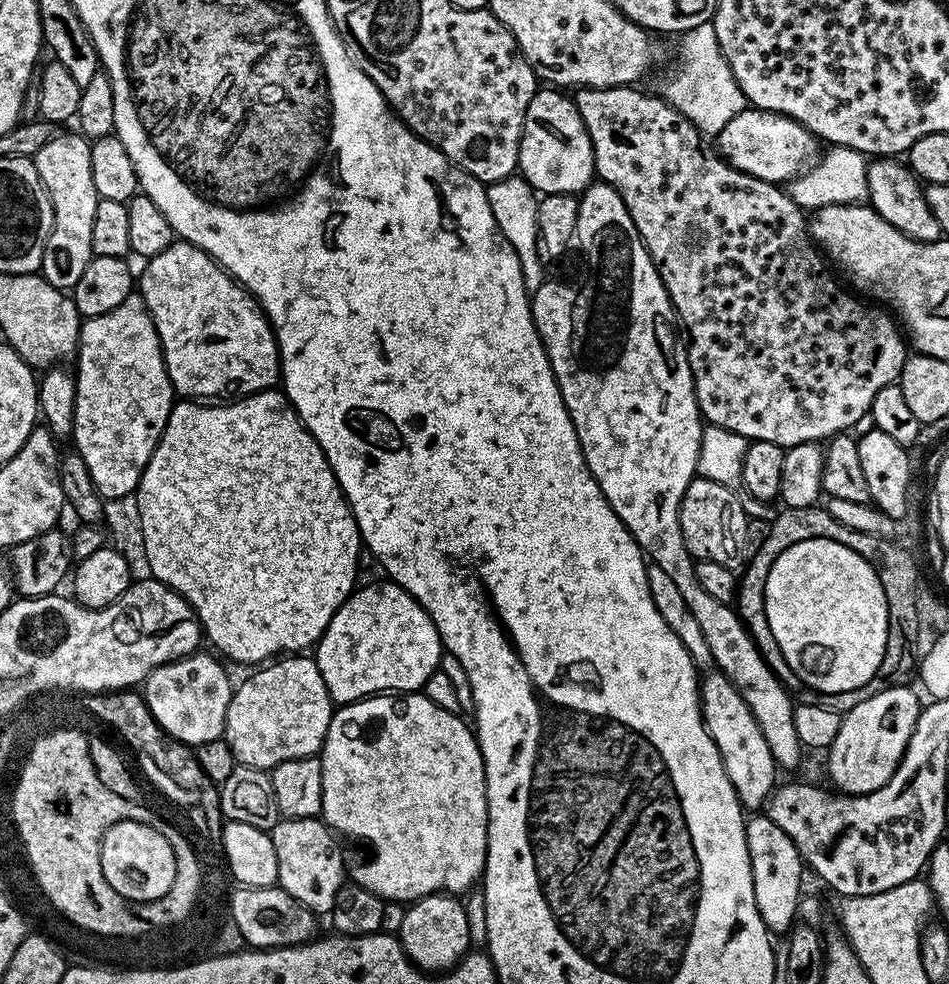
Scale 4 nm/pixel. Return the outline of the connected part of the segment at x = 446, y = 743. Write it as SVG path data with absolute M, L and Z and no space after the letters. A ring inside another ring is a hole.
M377 694L356 701L355 704L339 705L332 713L332 721L326 730L324 746L318 753L322 766L322 819L329 828L348 837L351 832L364 832L364 836L372 836L376 844L380 844L380 860L372 864L372 868L360 868L351 879L366 890L370 890L385 902L415 902L424 896L432 896L436 892L445 894L467 893L471 884L481 879L484 874L484 863L488 853L488 799L486 798L486 774L484 759L480 753L480 743L476 740L475 731L464 725L463 715L442 710L442 706L434 706L424 694L404 694L404 704L392 704L392 694ZM376 716L384 720L384 732L380 732L380 740L376 736L368 736L368 724L376 724Z

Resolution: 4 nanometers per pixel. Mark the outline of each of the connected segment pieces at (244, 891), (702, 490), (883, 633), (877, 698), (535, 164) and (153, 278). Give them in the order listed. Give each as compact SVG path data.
M279 886L271 888L245 888L235 889L232 896L232 912L230 918L242 930L247 947L252 950L266 948L289 948L295 944L307 944L317 935L317 913L306 906L302 906L286 890Z
M694 478L688 483L688 489L680 503L680 529L689 554L696 560L718 562L735 569L746 556L748 521L749 517L744 514L739 495L726 486L703 478Z
M826 538L803 540L790 546L790 550L782 550L775 558L774 566L766 569L766 618L784 660L793 668L801 685L809 684L813 693L850 691L866 686L882 665L888 632L886 594L876 569L866 558L854 554L854 550Z
M904 687L886 688L843 713L838 734L826 752L828 772L841 793L867 794L890 782L922 709L915 694Z
M541 87L526 110L518 172L540 194L579 194L596 176L590 134L578 114L575 99L564 96L563 91Z
M177 239L169 248L162 250L162 254L151 257L145 264L148 265L145 266L144 273L141 276L139 273L138 276L138 295L144 299L144 306L152 315L152 321L160 339L160 348L164 352L164 365L168 368L168 377L177 397L199 398L204 402L212 402L217 398L250 396L254 392L266 392L277 387L280 380L280 348L276 344L276 334L272 331L268 317L264 315L264 309L256 303L256 297L243 284L237 284L207 252L196 248L187 240Z

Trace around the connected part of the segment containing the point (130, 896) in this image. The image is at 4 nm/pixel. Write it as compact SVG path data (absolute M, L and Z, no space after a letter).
M123 820L110 826L102 838L101 858L106 882L110 882L114 891L129 902L151 902L162 898L170 890L170 882L174 882L176 859L170 842L166 842L158 830L142 822Z

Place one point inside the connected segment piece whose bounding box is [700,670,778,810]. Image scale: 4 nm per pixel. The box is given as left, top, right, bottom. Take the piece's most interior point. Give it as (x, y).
(751, 768)

